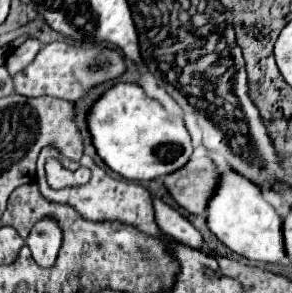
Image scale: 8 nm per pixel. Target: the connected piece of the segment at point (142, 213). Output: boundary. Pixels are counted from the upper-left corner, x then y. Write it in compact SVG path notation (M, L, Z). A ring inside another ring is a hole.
M47 145L41 153L39 153L39 159L37 159L37 183L39 183L39 189L43 193L43 197L49 197L49 201L57 201L57 203L69 203L73 205L85 219L91 219L95 222L104 221L123 221L123 223L131 223L135 227L139 227L141 231L145 233L151 233L151 235L161 235L159 227L155 225L153 221L153 209L151 209L151 195L145 187L141 187L139 183L125 183L125 179L117 179L117 177L111 177L107 175L89 155L83 155L79 163L59 155L57 147L53 145ZM49 157L57 157L67 169L75 171L79 165L85 165L91 169L91 181L87 185L79 185L79 187L63 187L63 189L51 189L47 185L47 179L45 179L45 161Z

